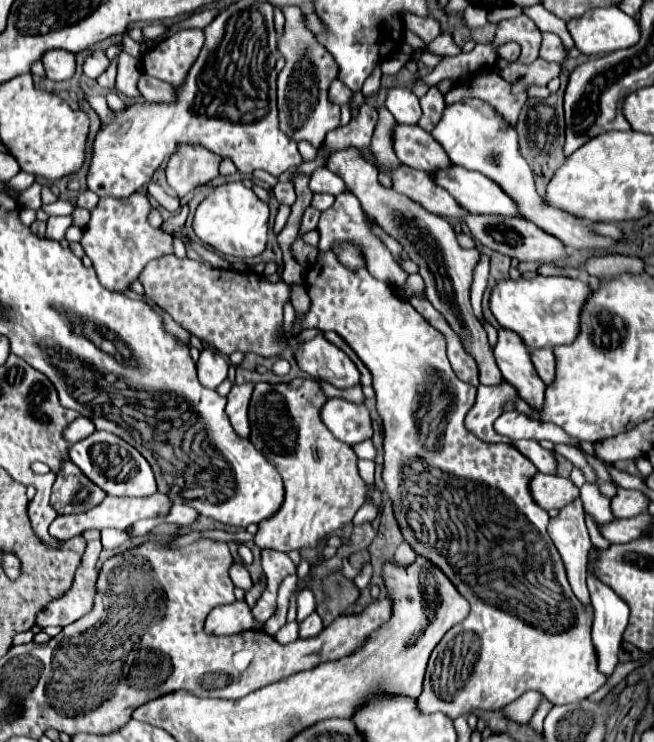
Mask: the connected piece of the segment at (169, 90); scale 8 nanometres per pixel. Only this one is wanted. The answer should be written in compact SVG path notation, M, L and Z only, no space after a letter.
M141 74L139 82L137 82L137 88L141 92L141 96L147 100L147 102L159 102L159 100L173 100L173 86L163 82L163 80L157 80L153 76L147 76L147 74Z

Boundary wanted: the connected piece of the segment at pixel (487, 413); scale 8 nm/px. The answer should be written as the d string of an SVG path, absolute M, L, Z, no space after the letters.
M503 380L501 384L495 384L495 386L481 384L477 388L477 400L475 400L471 412L467 414L467 428L471 428L471 432L475 432L475 436L479 436L481 440L512 444L512 441L507 440L507 436L497 434L493 428L495 420L505 412L503 408L507 402L513 402L515 410L519 413L525 413L540 420L539 413L533 410L527 402L523 402L523 398L519 398L517 390L507 380Z

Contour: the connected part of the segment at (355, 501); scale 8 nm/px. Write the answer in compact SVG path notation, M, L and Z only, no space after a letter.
M293 378L281 384L255 384L249 404L249 440L275 464L285 484L285 498L279 510L269 520L259 522L255 534L259 548L289 552L315 546L317 540L323 540L351 522L369 494L359 476L357 454L341 440L335 440L319 420L323 400L325 396L319 384L311 378Z

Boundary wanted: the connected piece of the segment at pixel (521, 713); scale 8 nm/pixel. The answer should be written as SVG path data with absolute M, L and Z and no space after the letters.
M527 690L523 696L519 696L515 702L511 702L511 704L505 708L505 714L507 714L507 718L511 718L511 720L515 720L515 722L525 724L525 722L531 720L531 716L533 716L539 700L541 700L541 694L539 694L539 692Z

